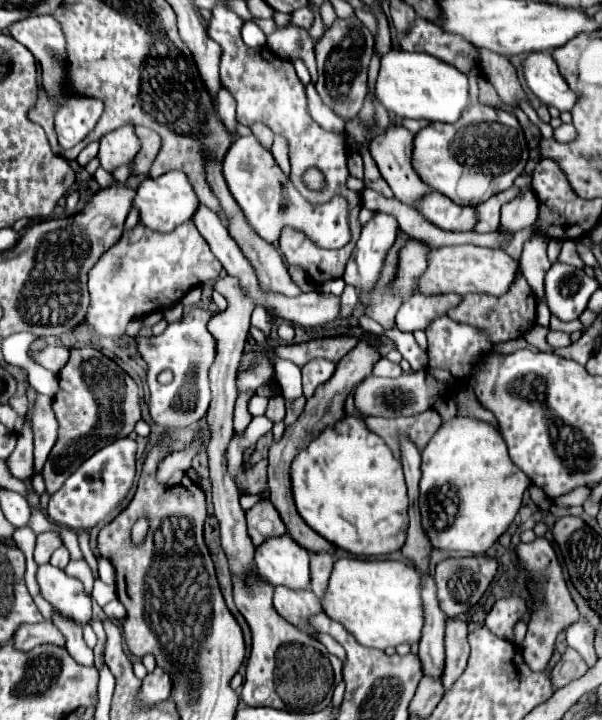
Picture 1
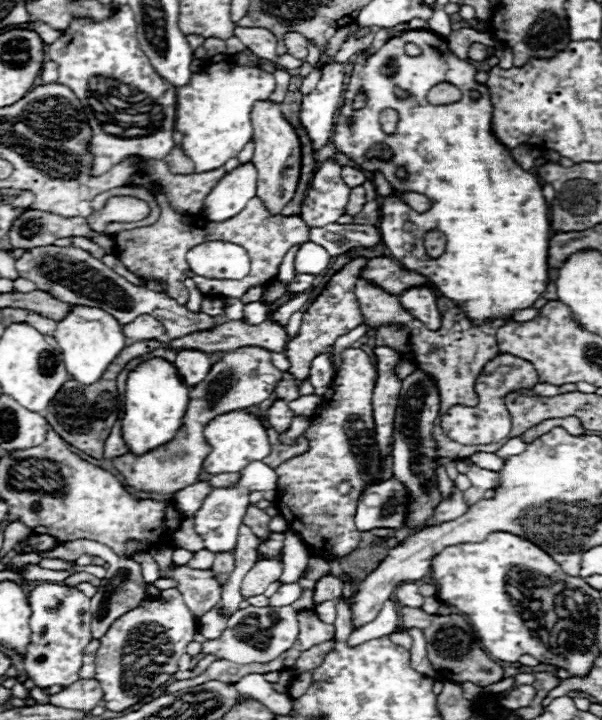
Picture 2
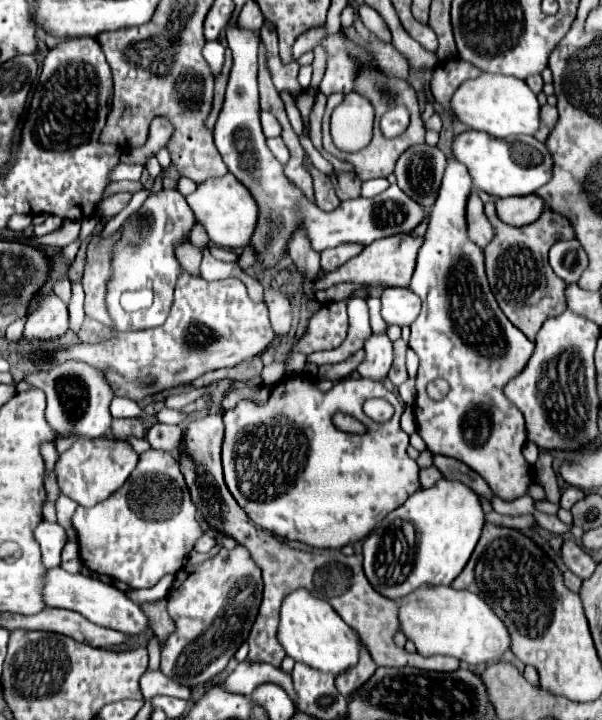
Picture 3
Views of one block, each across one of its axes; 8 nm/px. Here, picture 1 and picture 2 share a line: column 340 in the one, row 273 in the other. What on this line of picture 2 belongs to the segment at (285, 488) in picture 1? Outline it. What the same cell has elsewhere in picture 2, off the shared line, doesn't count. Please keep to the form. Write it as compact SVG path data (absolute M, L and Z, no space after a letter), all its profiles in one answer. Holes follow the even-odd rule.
M380 256L366 262L364 272L360 272L360 278L384 288L388 294L400 294L412 286L428 286L428 278L420 276L418 272L400 268L392 258Z

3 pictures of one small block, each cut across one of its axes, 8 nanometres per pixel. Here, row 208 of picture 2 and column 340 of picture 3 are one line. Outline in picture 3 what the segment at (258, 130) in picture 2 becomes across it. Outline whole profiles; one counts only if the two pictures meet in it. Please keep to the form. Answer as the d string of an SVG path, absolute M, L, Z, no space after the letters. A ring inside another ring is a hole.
M414 234L388 236L388 238L382 238L382 240L376 240L374 244L366 246L358 256L348 260L338 270L322 272L318 282L316 282L316 288L318 290L330 288L330 286L334 286L338 282L350 282L350 284L370 286L370 288L374 288L374 286L382 286L382 288L408 286L410 278L412 278L412 272L414 272L414 266L416 266L416 256L418 256L418 250L420 250L422 242L424 242L424 238L422 236L414 236Z

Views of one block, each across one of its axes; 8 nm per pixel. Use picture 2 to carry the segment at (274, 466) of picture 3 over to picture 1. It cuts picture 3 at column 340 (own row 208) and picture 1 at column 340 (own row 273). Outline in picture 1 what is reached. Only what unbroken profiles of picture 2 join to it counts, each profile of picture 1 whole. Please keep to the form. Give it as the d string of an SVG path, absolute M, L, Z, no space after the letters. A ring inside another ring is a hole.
M344 414L336 424L324 428L290 466L294 502L302 520L334 546L356 556L380 556L402 548L406 538L406 484L402 464L392 456L380 436L368 430L360 414Z

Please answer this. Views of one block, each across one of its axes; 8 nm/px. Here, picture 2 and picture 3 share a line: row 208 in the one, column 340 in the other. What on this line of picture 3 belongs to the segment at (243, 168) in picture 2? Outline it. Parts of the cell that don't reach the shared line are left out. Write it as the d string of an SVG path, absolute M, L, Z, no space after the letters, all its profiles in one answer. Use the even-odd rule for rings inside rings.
M230 22L226 26L226 40L234 56L234 64L230 70L230 80L226 88L224 108L218 116L214 128L216 148L226 162L230 174L234 174L246 188L250 188L256 204L258 204L258 228L250 240L250 246L256 252L258 266L262 270L274 268L288 256L288 242L294 232L304 228L310 246L316 252L326 248L334 248L344 242L372 244L378 238L386 238L400 232L412 232L424 218L426 210L406 196L396 184L374 198L354 198L344 200L334 212L324 212L316 204L312 204L302 190L284 174L284 166L274 158L274 154L266 146L266 138L260 128L260 106L258 106L258 48L260 48L260 32L240 28L238 22Z

